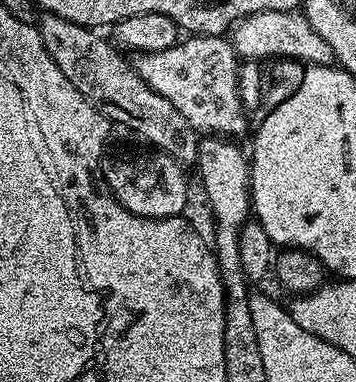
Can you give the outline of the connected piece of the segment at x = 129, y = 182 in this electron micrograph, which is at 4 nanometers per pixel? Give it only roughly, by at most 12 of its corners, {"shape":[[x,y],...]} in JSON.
{"shape":[[158,153],[105,168],[133,215],[167,219],[186,207],[186,175]]}

